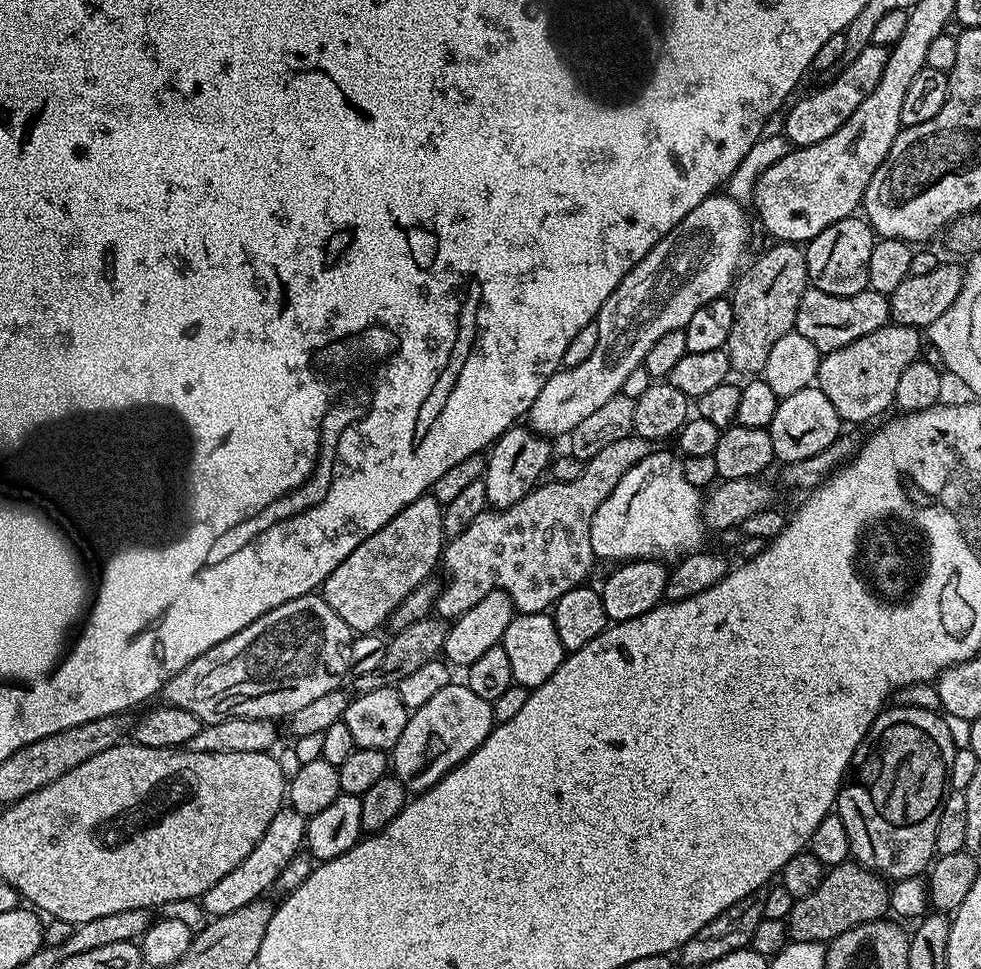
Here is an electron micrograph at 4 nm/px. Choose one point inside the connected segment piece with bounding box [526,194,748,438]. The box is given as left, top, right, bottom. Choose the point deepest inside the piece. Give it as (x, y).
(700, 259)

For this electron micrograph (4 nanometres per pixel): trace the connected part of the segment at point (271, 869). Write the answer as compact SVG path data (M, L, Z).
M291 806L281 808L278 814L274 814L274 822L266 826L266 834L262 834L258 846L254 846L254 850L250 850L250 854L246 854L246 858L242 858L242 862L238 862L238 866L234 866L234 870L230 870L226 878L222 878L222 882L214 882L214 886L204 892L202 903L209 912L207 915L215 918L234 914L234 910L242 910L242 906L261 899L267 893L264 891L273 887L286 864L305 844L306 817L295 812Z

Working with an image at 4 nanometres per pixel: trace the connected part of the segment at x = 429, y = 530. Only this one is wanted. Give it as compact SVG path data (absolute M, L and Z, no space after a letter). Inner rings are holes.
M431 494L419 496L417 500L410 502L410 506L406 506L402 509L397 516L390 518L390 522L386 522L386 526L382 526L377 530L377 532L370 534L370 538L363 540L363 542L361 542L343 562L341 562L339 566L337 566L333 572L325 578L320 588L320 594L324 598L325 602L330 606L331 610L334 610L335 614L338 614L338 616L342 618L342 621L346 622L346 626L352 629L353 633L363 634L365 632L376 632L377 630L380 630L380 627L382 627L383 624L387 625L389 621L391 621L396 607L398 607L398 605L400 605L402 601L405 600L405 598L410 595L410 593L414 591L421 582L423 582L423 580L429 579L429 577L433 575L432 571L434 571L435 568L437 571L438 565L442 560L442 553L446 543L444 527L442 526L443 517L443 507L434 499L434 497L432 497Z

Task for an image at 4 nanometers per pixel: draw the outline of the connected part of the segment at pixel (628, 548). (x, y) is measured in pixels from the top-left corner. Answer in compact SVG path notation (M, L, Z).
M654 450L635 464L614 486L610 498L598 506L590 530L590 546L601 561L671 561L701 547L706 529L702 492L686 480L679 455Z

